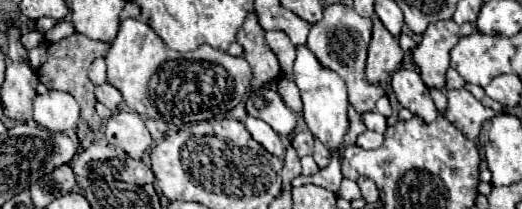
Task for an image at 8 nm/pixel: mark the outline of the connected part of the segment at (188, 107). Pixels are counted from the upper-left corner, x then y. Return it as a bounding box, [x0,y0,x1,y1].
[105,18,251,128]

